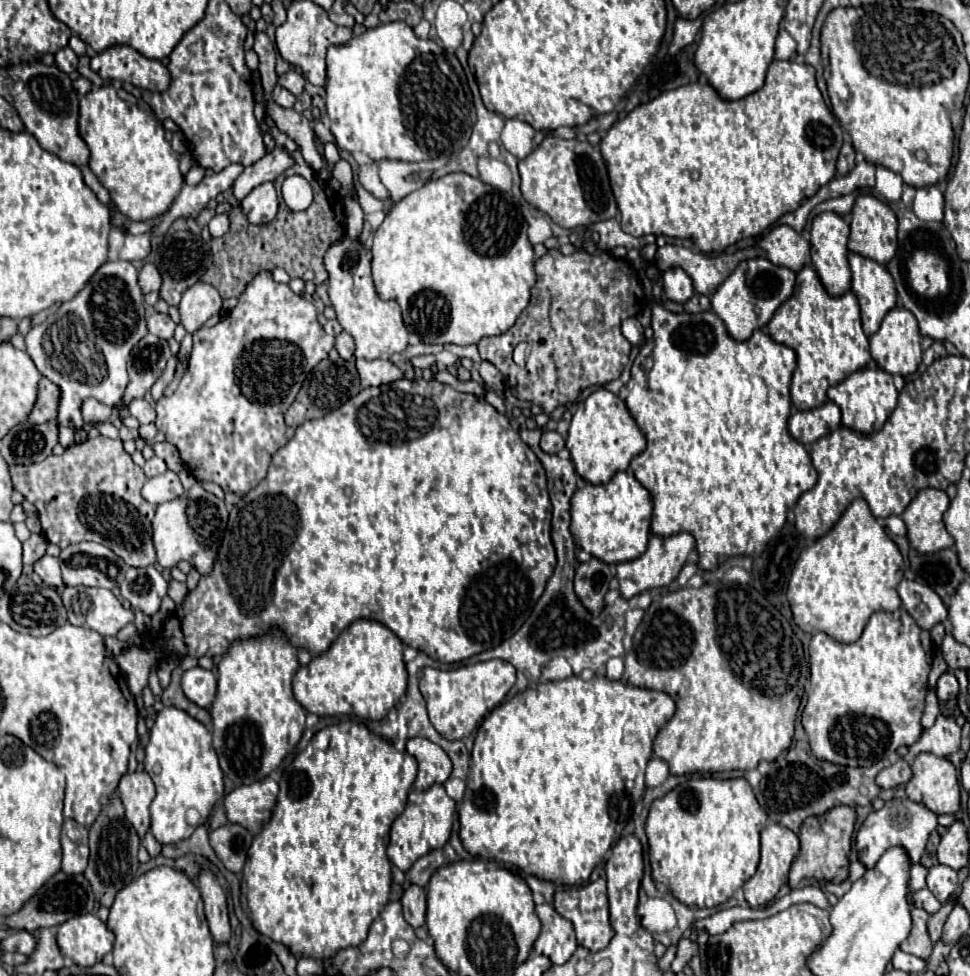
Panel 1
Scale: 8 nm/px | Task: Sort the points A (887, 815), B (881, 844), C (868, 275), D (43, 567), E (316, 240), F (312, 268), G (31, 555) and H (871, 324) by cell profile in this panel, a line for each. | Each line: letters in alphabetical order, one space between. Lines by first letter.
A B
C H
D
E F
G

